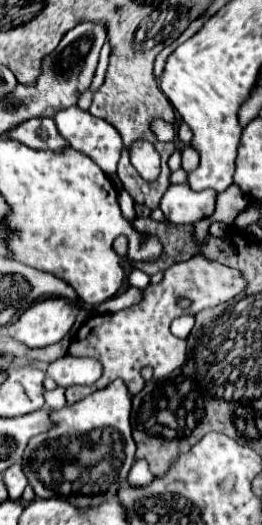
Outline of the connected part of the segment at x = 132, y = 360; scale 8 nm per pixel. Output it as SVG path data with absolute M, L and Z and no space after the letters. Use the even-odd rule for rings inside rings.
M196 255L184 263L172 265L168 271L164 271L164 279L158 285L150 285L142 293L142 301L126 307L118 313L106 313L98 315L92 323L92 317L78 329L74 335L74 341L70 343L68 353L76 357L94 357L104 365L102 377L90 385L90 387L68 387L66 389L66 405L78 403L82 397L88 397L90 393L102 389L104 385L110 385L114 379L122 379L130 393L136 395L144 389L144 379L140 377L140 369L144 365L150 365L154 369L154 379L162 379L170 375L174 369L182 367L186 361L186 341L178 339L170 333L170 325L176 317L182 315L194 315L200 309L214 307L224 303L230 297L230 291L234 291L234 271L220 265L206 261L204 255ZM178 297L188 297L194 307L188 311L182 311L176 305Z

